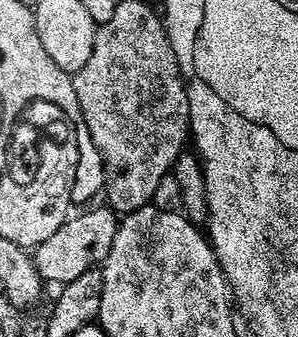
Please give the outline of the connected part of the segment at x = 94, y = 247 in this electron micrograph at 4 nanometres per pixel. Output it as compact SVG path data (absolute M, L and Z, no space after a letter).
M102 206L96 211L87 211L84 215L76 214L68 219L65 226L57 229L57 233L53 233L53 237L49 237L49 241L34 248L33 258L37 273L41 273L44 284L71 283L87 271L98 268L107 260L109 249L113 249L113 241L117 237L120 220L110 206Z

